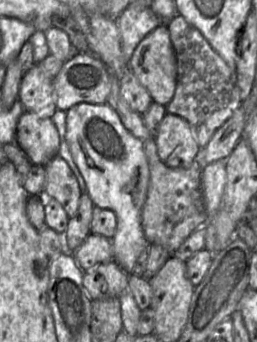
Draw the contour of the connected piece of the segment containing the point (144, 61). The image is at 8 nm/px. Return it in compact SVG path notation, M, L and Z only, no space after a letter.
M166 24L152 30L138 44L129 68L154 102L164 106L170 103L177 85L177 63Z

